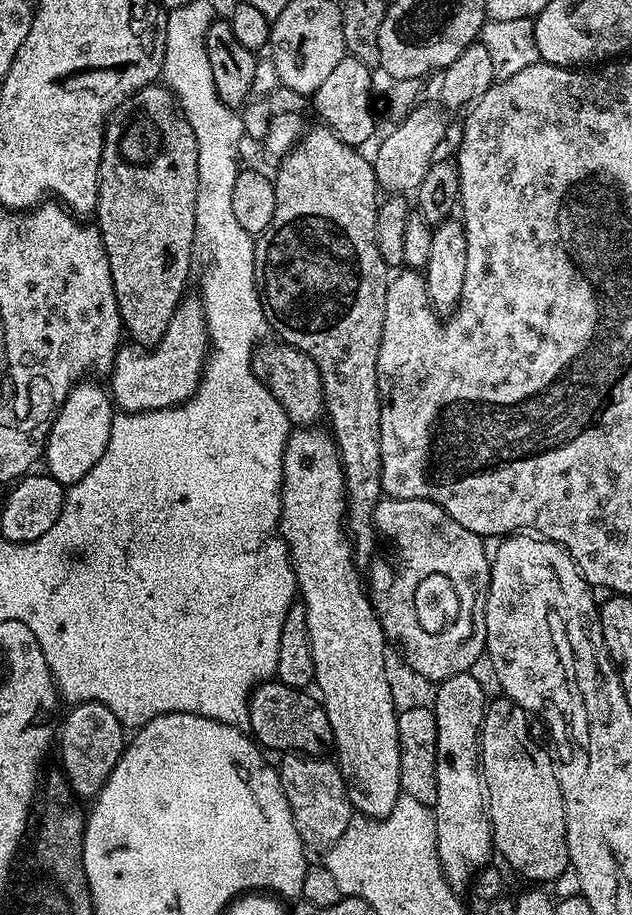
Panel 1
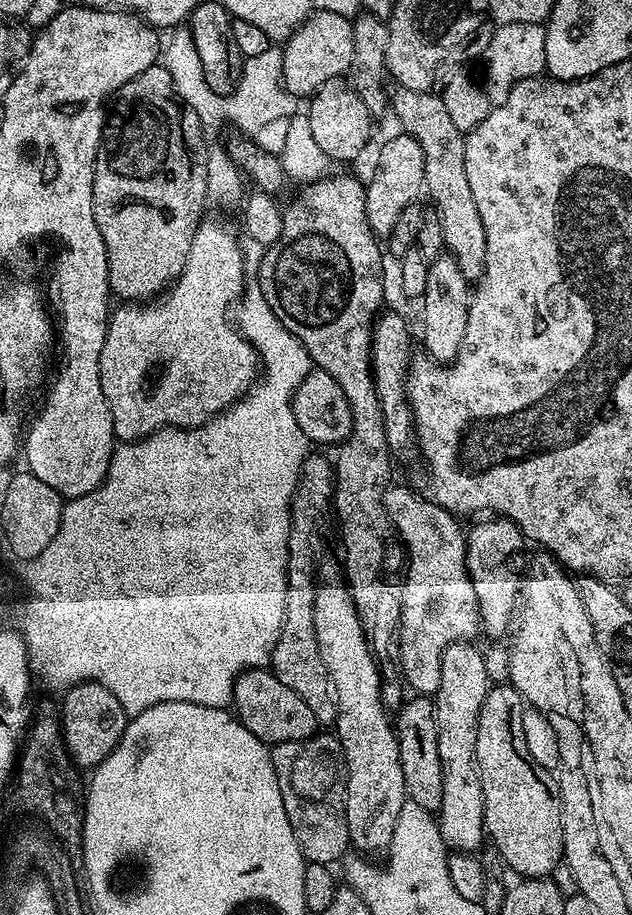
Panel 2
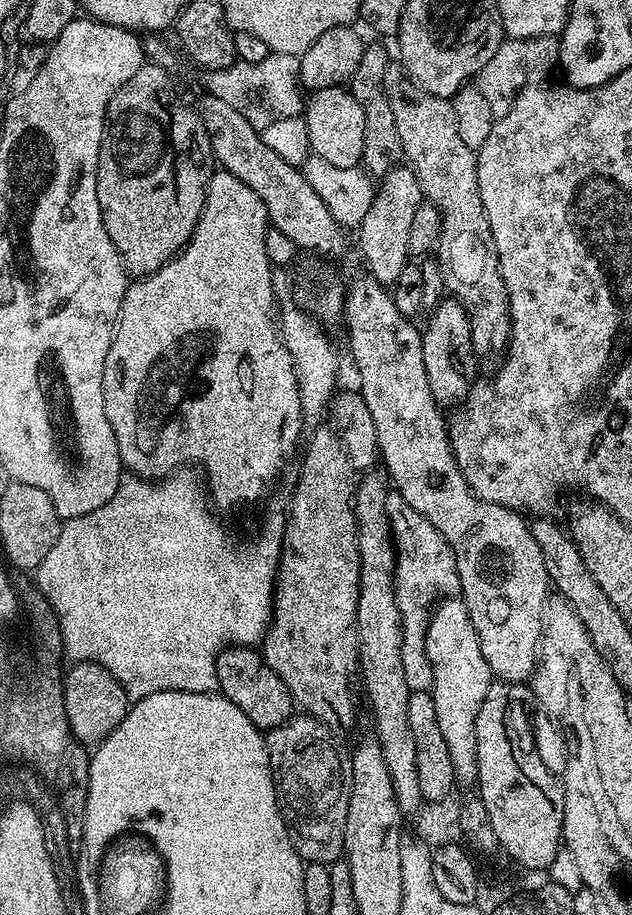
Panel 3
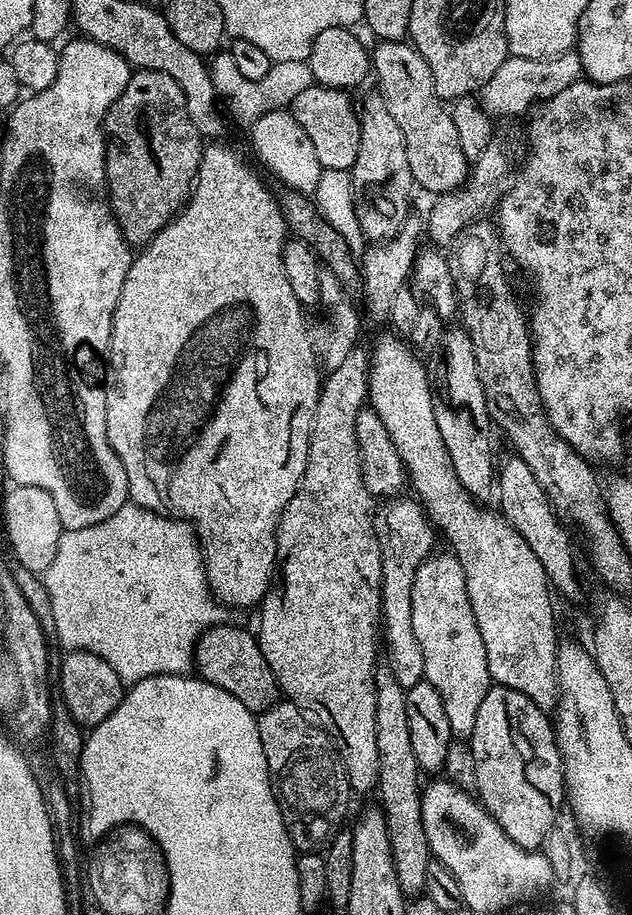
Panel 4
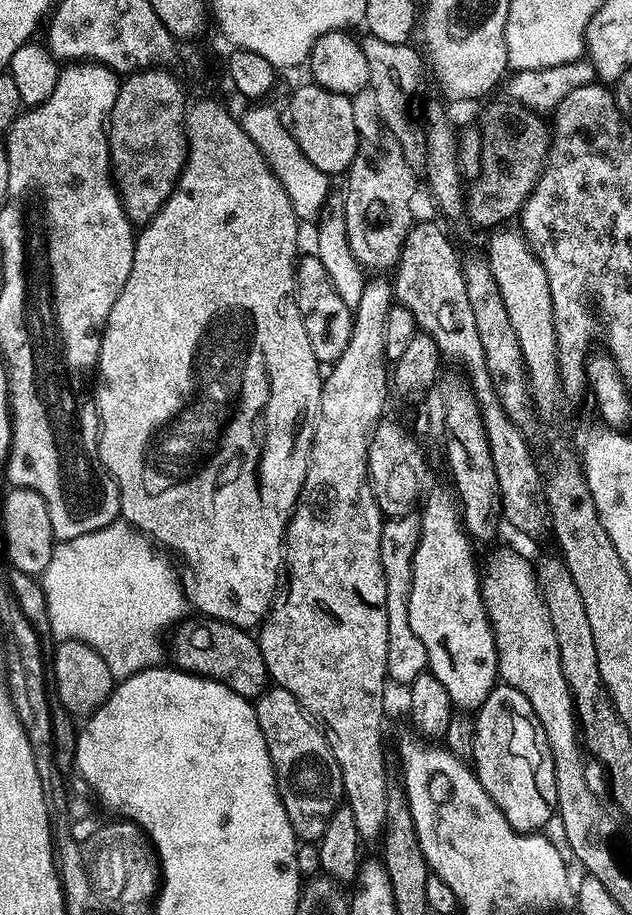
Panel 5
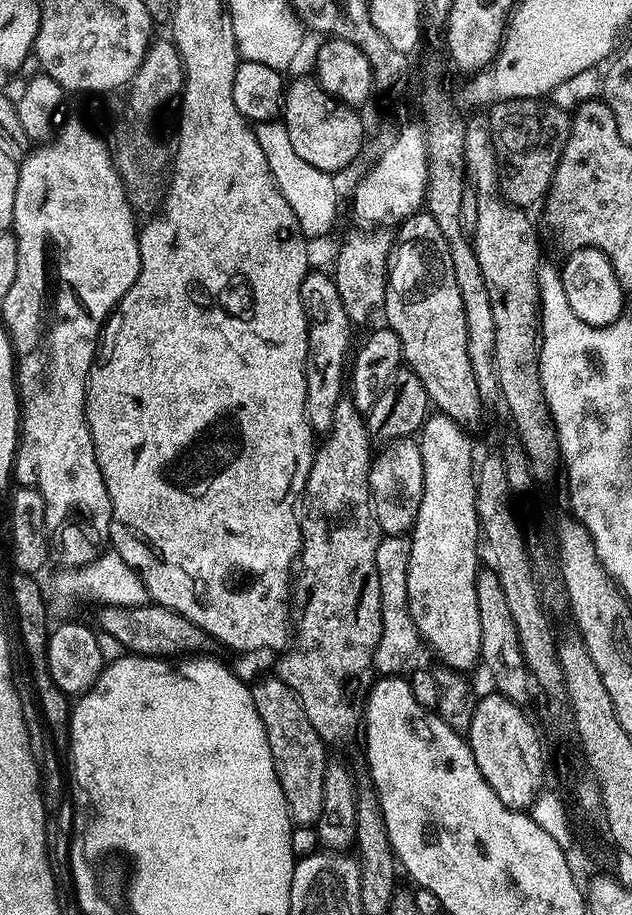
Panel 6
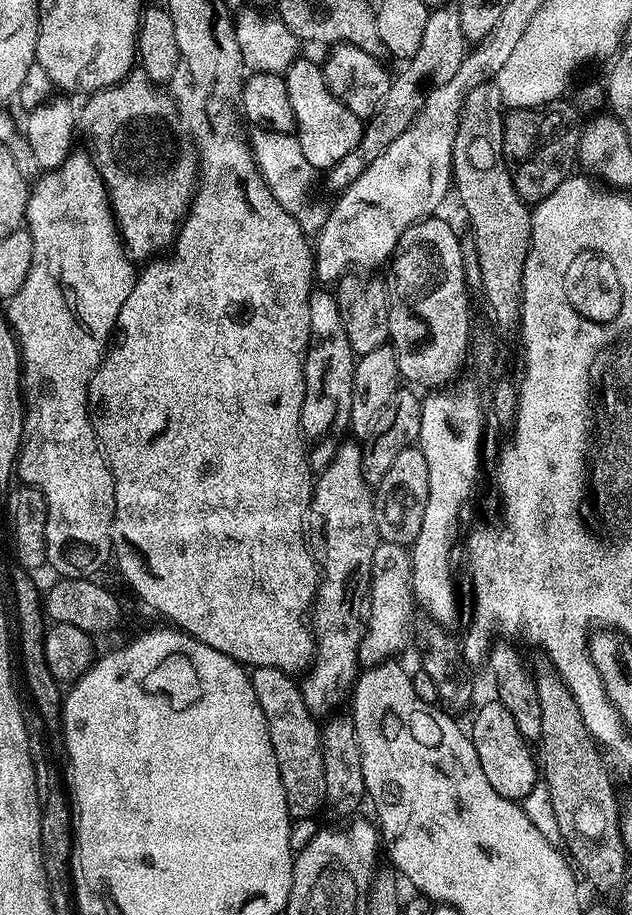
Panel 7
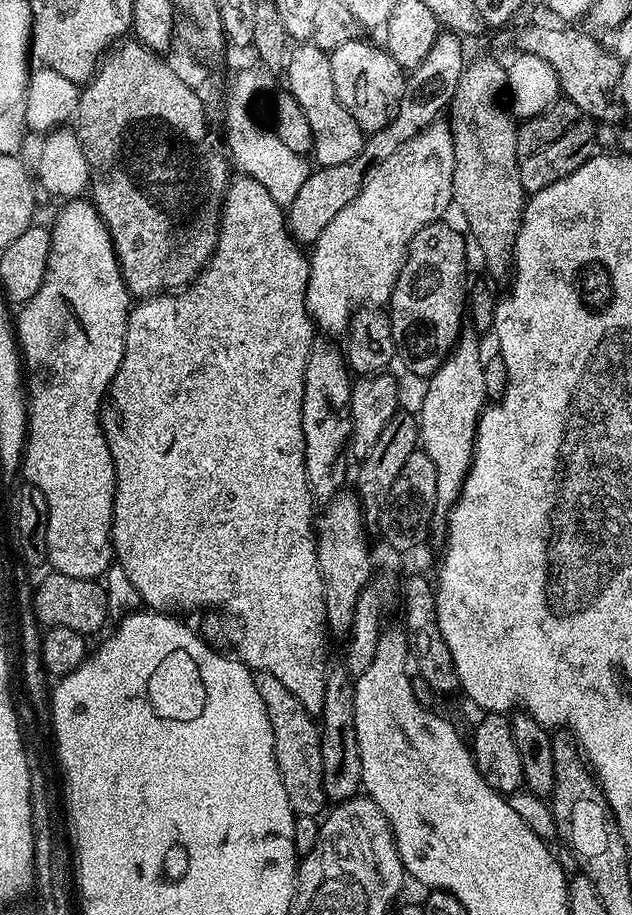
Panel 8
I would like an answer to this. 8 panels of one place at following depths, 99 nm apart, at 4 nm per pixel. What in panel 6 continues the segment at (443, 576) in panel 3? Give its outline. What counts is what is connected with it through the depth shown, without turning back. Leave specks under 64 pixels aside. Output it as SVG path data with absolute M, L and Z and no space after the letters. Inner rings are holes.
M407 535L384 536L378 546L378 594L380 595L380 609L382 610L382 634L378 638L378 646L374 650L372 667L381 677L398 676L404 667L416 656L416 651L422 648L420 631L414 626L414 618L408 609L408 571L410 570L411 539Z

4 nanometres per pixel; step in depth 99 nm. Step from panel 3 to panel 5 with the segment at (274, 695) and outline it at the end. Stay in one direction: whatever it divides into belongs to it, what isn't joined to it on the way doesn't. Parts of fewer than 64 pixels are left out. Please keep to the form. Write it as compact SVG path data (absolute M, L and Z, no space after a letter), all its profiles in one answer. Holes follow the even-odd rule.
M185 618L175 625L172 636L171 663L181 672L206 676L224 684L239 696L255 698L269 687L270 677L262 658L260 641L251 631L207 618Z

